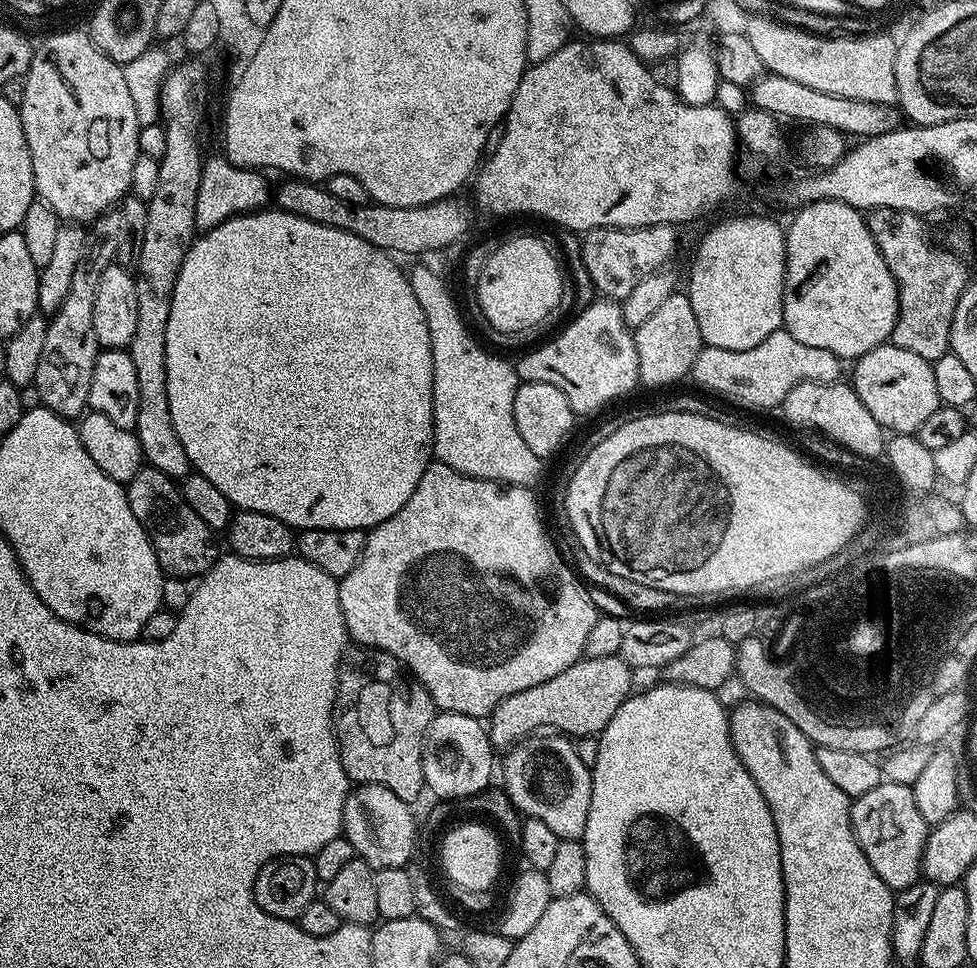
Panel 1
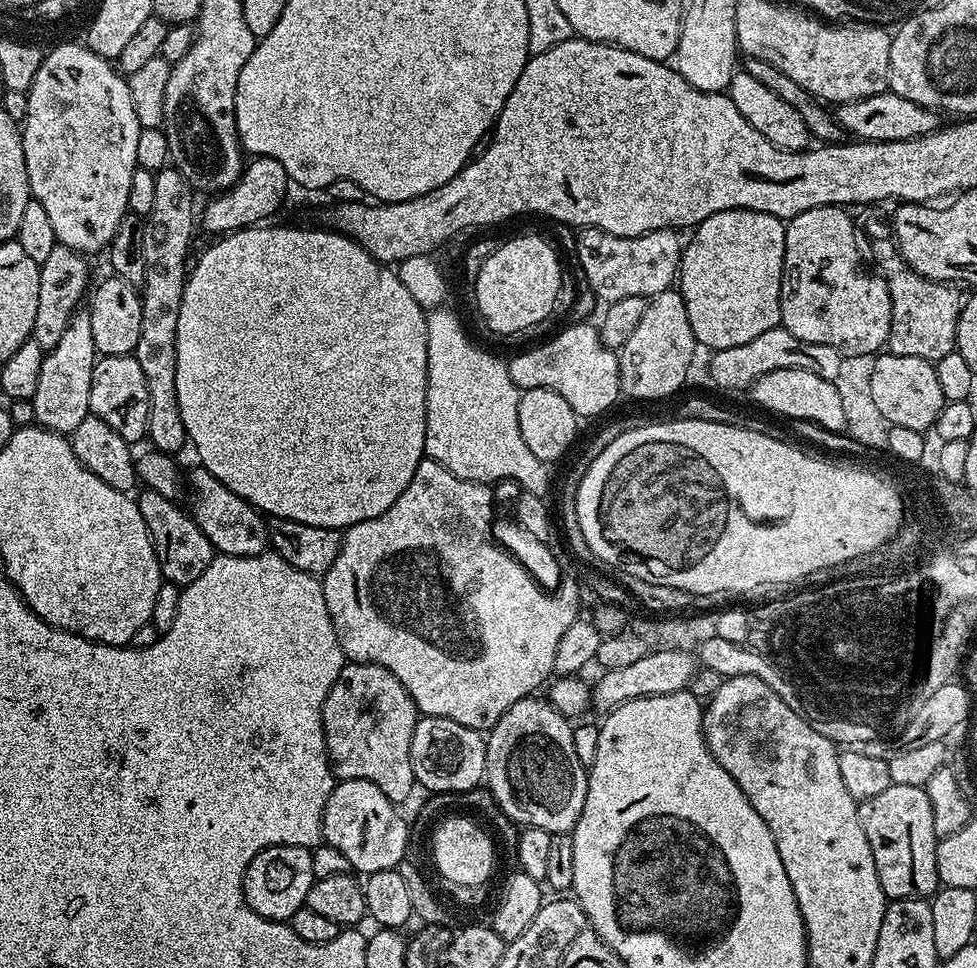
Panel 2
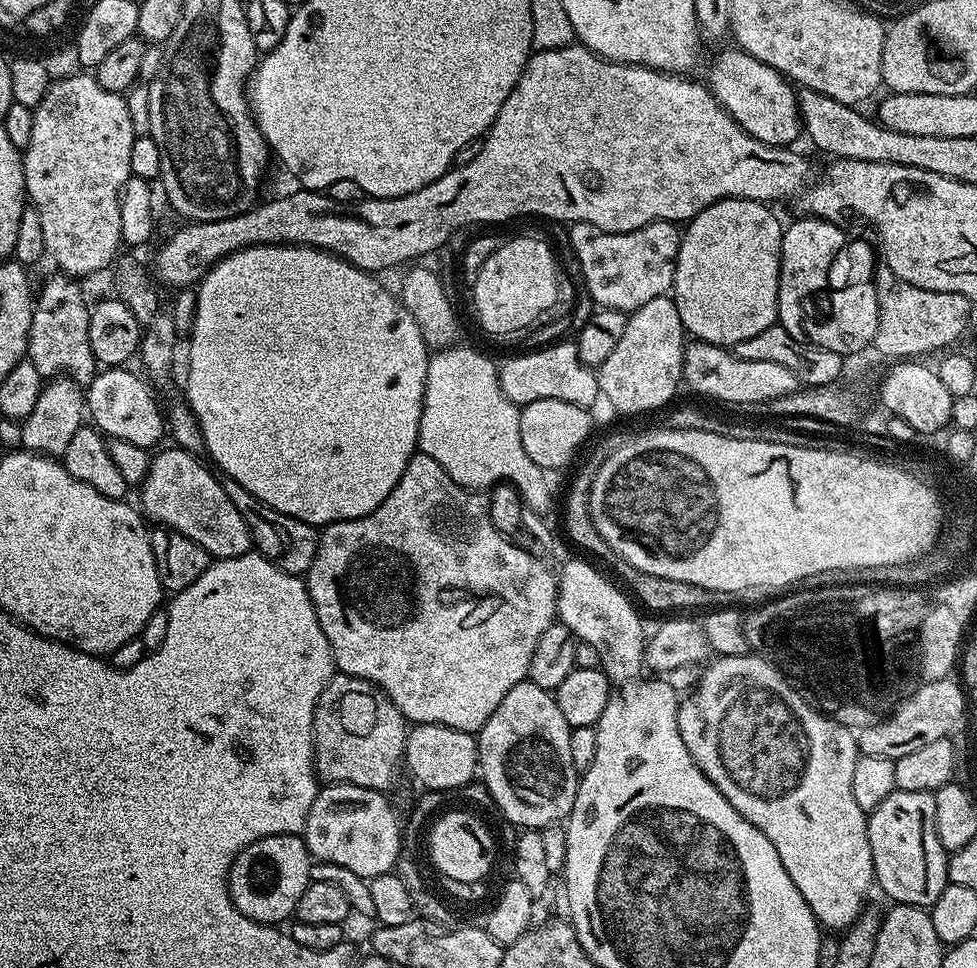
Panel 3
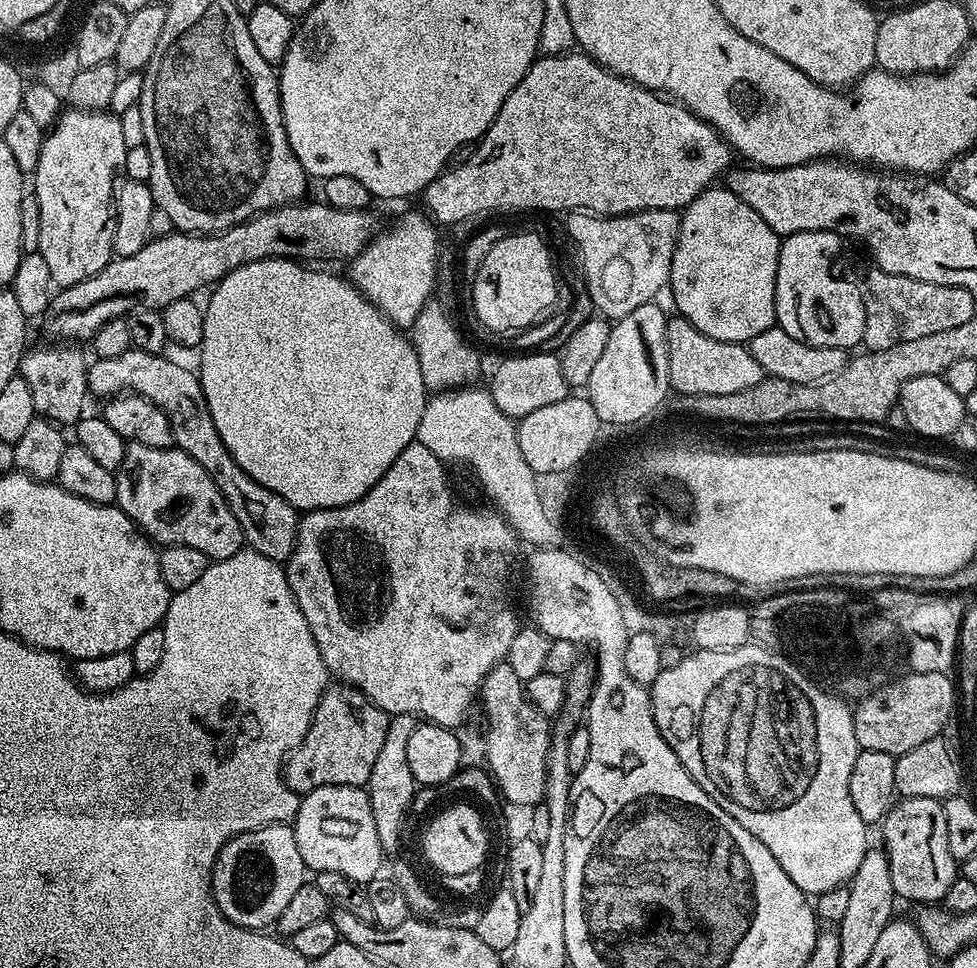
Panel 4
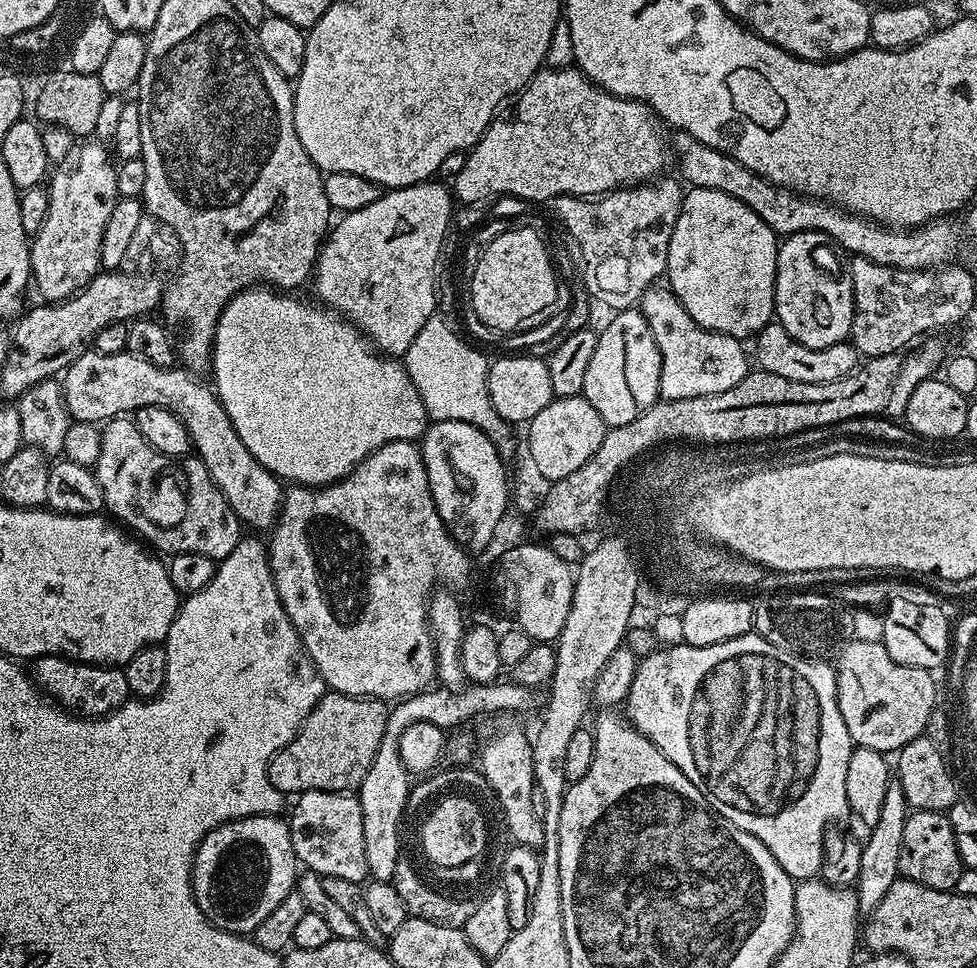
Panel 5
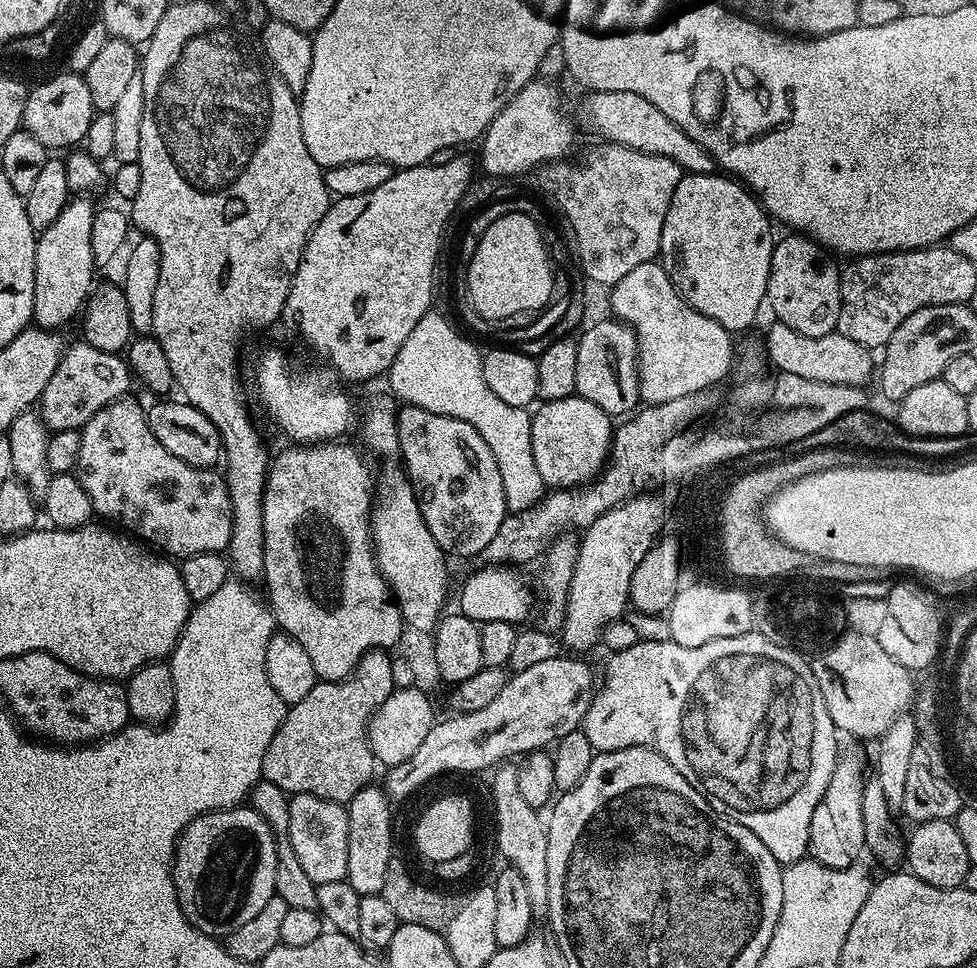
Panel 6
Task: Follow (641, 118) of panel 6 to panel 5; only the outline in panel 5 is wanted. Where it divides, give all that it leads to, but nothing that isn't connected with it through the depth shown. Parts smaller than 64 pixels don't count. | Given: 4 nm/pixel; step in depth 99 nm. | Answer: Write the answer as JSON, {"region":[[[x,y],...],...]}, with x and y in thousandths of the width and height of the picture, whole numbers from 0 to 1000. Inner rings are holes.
{"region":[[[698,135],[691,137],[690,153],[696,156],[695,181],[701,187],[704,185],[703,189],[707,193],[739,196],[739,200],[755,205],[755,209],[768,213],[768,217],[772,217],[772,221],[776,221],[776,225],[780,225],[780,229],[784,229],[784,233],[788,233],[795,245],[812,244],[814,240],[843,240],[849,248],[859,255],[861,252],[871,262],[884,264],[900,273],[913,273],[917,277],[966,275],[979,260],[979,244],[970,229],[951,229],[940,236],[914,238],[895,227],[887,227],[885,223],[866,219],[855,211],[849,211],[846,207],[821,202],[789,190],[784,184],[772,180],[772,176],[764,176],[759,167],[714,147]]]}

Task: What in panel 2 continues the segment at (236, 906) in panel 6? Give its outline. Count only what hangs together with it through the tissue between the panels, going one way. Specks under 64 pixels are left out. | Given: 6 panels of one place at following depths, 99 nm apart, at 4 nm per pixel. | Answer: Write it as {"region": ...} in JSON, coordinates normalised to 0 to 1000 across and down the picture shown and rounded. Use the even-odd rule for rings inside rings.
{"region":[[[292,872],[276,874],[268,877],[256,890],[250,904],[250,927],[268,948],[295,952],[306,938],[312,937],[311,929],[322,908],[316,877]]]}

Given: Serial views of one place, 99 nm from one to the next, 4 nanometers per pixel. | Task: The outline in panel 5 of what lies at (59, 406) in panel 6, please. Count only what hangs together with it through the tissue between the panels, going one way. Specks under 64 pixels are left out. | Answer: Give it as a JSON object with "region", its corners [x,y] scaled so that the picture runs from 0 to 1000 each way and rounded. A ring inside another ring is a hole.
{"region":[[[91,362],[85,364],[71,380],[66,381],[63,400],[71,430],[75,435],[83,434],[89,438],[101,439],[103,436],[117,434],[121,430],[138,428],[145,419],[166,419],[170,424],[174,424],[174,428],[178,428],[190,440],[197,454],[200,470],[209,476],[215,494],[223,502],[223,506],[231,514],[231,519],[237,524],[242,534],[246,536],[247,542],[254,544],[255,541],[258,545],[277,546],[287,531],[288,497],[284,496],[281,490],[276,486],[269,483],[260,473],[260,469],[256,469],[256,465],[252,465],[252,460],[248,458],[248,452],[244,452],[220,404],[212,396],[209,398],[205,392],[206,389],[202,385],[194,384],[187,378],[174,380],[158,378],[156,374],[149,374],[149,370],[141,370],[129,362],[121,366],[104,366]]]}

